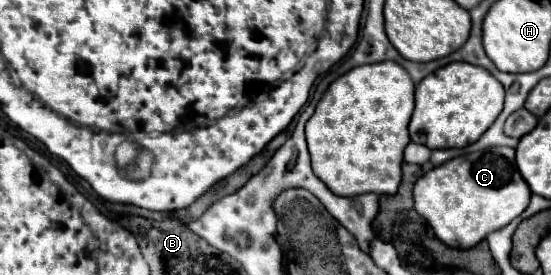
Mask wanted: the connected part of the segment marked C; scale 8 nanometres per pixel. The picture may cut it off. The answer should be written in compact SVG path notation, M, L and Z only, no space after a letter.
M492 147L480 153L454 157L428 173L414 187L414 209L428 221L436 237L448 247L470 249L488 233L506 227L530 201L530 187L524 183L512 147Z

